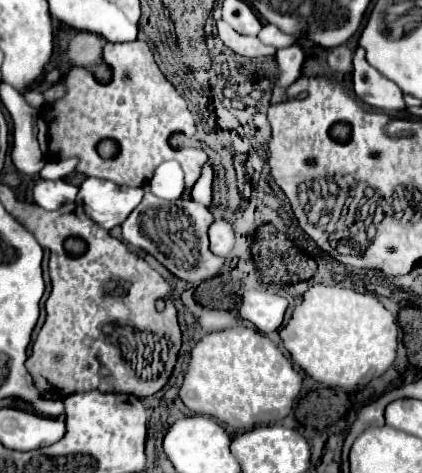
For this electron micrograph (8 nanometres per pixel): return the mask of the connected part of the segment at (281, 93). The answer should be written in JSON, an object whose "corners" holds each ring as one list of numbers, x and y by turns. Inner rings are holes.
{"corners":[[293,42,289,48,277,50,277,66,279,66,279,76,273,86,273,96,271,104,281,104,287,102,287,88,301,76,301,64,303,64,303,50,297,42]]}

